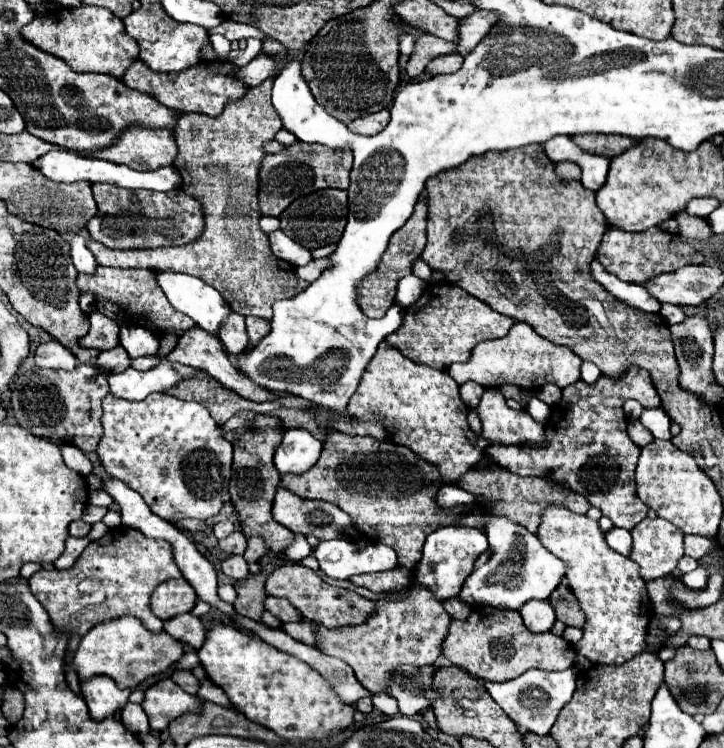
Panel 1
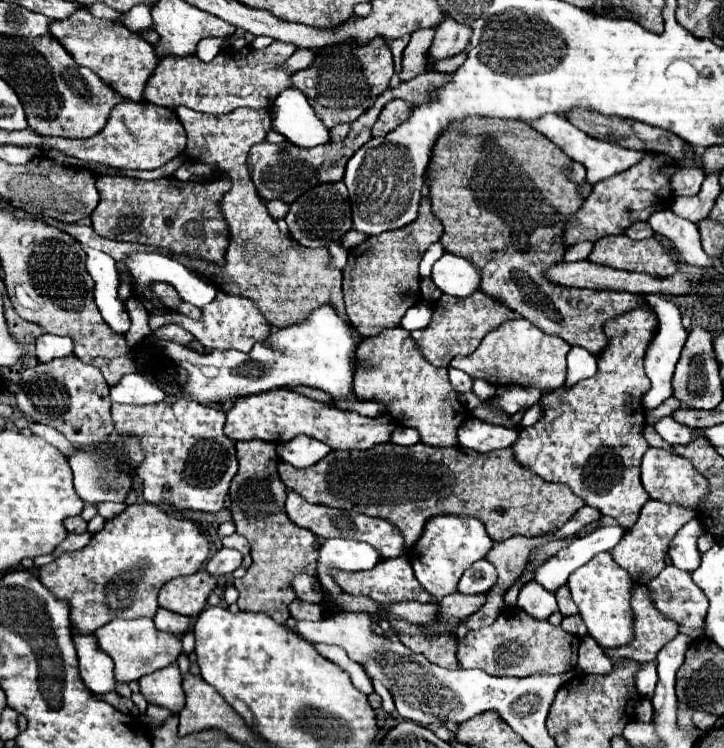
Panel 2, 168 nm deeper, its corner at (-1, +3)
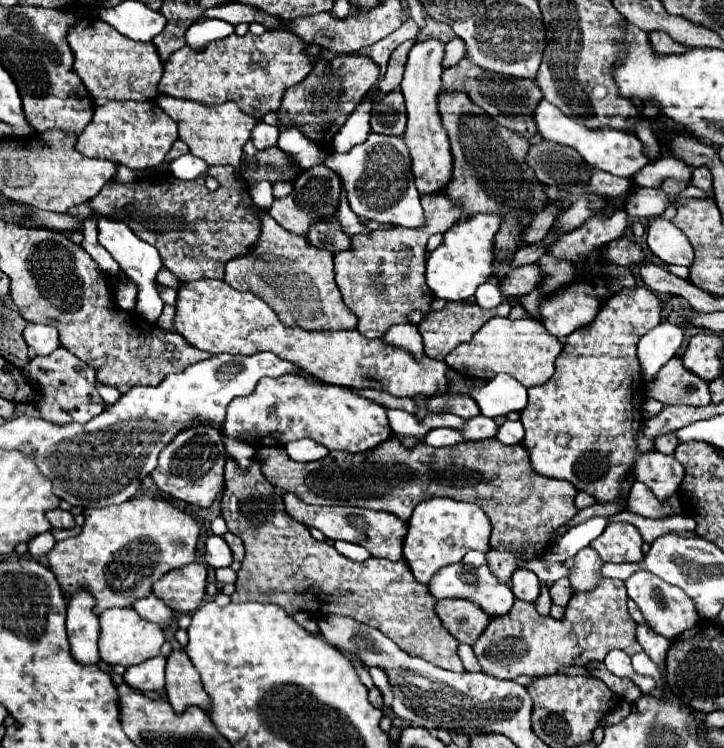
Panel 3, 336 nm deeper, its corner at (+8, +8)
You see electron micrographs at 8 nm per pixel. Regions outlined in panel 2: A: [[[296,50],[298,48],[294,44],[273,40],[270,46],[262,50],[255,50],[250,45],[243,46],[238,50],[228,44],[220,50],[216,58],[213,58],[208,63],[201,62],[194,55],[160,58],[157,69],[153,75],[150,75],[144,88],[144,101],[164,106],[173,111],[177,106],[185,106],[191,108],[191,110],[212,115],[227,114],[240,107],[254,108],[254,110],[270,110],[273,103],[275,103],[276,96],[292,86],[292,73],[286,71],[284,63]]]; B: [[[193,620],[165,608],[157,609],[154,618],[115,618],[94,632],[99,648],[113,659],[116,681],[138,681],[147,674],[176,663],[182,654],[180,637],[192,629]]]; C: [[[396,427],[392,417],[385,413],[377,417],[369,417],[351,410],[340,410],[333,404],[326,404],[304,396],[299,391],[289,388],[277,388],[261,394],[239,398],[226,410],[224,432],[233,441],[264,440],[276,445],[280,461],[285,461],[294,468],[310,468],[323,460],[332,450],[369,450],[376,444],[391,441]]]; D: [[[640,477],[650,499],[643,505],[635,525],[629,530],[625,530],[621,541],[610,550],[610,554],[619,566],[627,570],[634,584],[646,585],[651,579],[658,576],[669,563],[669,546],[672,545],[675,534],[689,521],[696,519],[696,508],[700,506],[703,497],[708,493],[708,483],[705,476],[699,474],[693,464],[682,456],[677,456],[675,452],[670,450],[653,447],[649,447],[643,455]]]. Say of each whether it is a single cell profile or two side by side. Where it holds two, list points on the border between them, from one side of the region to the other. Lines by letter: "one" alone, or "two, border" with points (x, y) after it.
A: one
B: two, border (152, 618), (152, 622), (158, 629), (169, 631), (179, 637)
C: two, border (276, 445), (303, 434), (326, 443), (332, 449)
D: two, border (650, 499), (686, 505), (695, 511)

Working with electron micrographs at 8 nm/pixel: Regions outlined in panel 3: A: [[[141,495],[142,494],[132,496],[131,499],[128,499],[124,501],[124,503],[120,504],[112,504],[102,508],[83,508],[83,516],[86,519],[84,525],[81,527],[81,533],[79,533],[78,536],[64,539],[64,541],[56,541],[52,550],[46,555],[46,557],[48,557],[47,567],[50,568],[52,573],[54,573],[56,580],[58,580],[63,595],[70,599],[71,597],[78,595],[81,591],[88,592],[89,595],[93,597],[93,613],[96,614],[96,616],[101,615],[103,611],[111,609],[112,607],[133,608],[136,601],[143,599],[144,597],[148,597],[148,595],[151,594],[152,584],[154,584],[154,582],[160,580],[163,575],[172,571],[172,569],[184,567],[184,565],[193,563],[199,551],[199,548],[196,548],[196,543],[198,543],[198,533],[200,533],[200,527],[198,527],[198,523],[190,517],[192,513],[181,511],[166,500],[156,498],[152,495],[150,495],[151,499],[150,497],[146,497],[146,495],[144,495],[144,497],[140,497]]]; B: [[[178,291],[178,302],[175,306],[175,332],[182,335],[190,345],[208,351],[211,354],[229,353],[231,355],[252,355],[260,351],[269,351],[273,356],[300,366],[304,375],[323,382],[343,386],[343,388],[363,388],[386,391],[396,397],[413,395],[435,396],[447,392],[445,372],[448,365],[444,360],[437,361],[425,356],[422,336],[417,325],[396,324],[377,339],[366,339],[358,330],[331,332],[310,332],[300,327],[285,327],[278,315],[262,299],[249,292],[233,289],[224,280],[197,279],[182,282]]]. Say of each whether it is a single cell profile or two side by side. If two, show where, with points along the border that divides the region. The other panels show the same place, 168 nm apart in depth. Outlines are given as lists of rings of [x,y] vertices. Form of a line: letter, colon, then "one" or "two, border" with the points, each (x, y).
A: one
B: two, border (380, 338), (384, 344), (404, 348), (417, 358), (424, 356)

